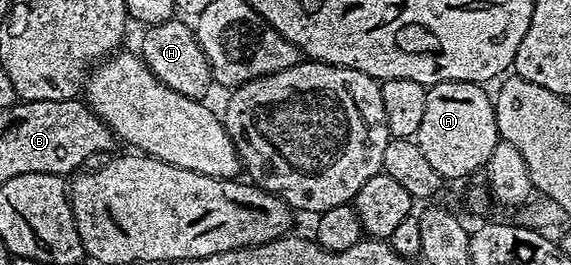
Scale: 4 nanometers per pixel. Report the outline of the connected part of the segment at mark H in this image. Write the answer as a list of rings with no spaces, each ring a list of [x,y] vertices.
[[[172,18],[165,23],[148,27],[139,56],[148,66],[148,70],[164,86],[179,92],[189,99],[204,101],[214,87],[213,73],[202,49],[199,48],[194,29],[184,19]]]

